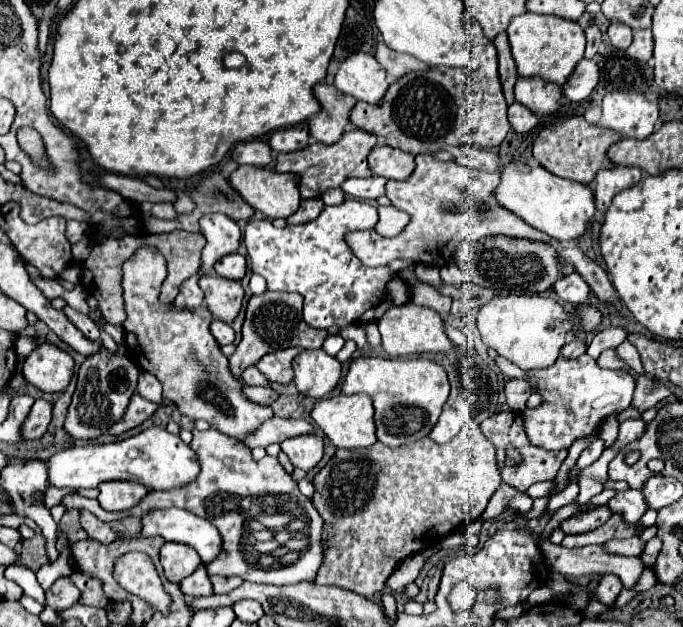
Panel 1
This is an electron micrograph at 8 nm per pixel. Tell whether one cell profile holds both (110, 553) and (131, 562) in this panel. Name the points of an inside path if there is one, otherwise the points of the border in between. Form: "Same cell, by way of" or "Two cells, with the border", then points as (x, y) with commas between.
Two cells, with the border (125, 589), (115, 582), (113, 572), (115, 562), (127, 552), (146, 553), (146, 555), (150, 556), (157, 572)

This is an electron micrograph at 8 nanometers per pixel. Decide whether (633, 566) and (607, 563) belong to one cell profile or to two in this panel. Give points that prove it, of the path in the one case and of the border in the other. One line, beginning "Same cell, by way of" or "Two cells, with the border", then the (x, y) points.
Same cell, by way of (620, 561)

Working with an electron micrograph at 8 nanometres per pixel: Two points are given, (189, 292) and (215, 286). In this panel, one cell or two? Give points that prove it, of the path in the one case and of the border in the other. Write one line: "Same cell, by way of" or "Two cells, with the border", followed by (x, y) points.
Two cells, with the border (199, 277), (199, 286), (202, 288), (202, 291), (204, 292), (203, 304)

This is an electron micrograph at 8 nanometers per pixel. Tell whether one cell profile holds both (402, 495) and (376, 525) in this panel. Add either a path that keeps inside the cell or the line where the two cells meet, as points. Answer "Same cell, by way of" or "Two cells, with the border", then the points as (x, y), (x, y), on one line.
Same cell, by way of (390, 525)

